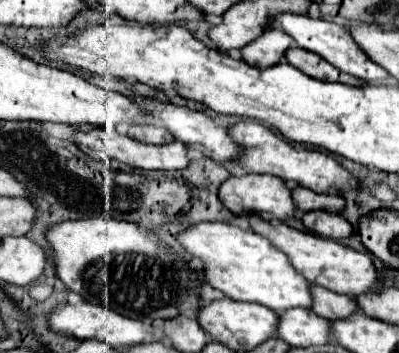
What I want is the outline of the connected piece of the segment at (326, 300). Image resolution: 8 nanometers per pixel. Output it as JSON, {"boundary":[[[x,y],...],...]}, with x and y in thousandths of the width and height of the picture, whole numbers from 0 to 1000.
{"boundary":[[[779,807],[774,824],[784,836],[779,875],[799,898],[840,909],[840,904],[865,904],[885,881],[895,881],[890,853],[880,841],[870,841],[870,836],[845,836],[835,824],[815,824],[815,813],[799,813],[799,807]]]}

